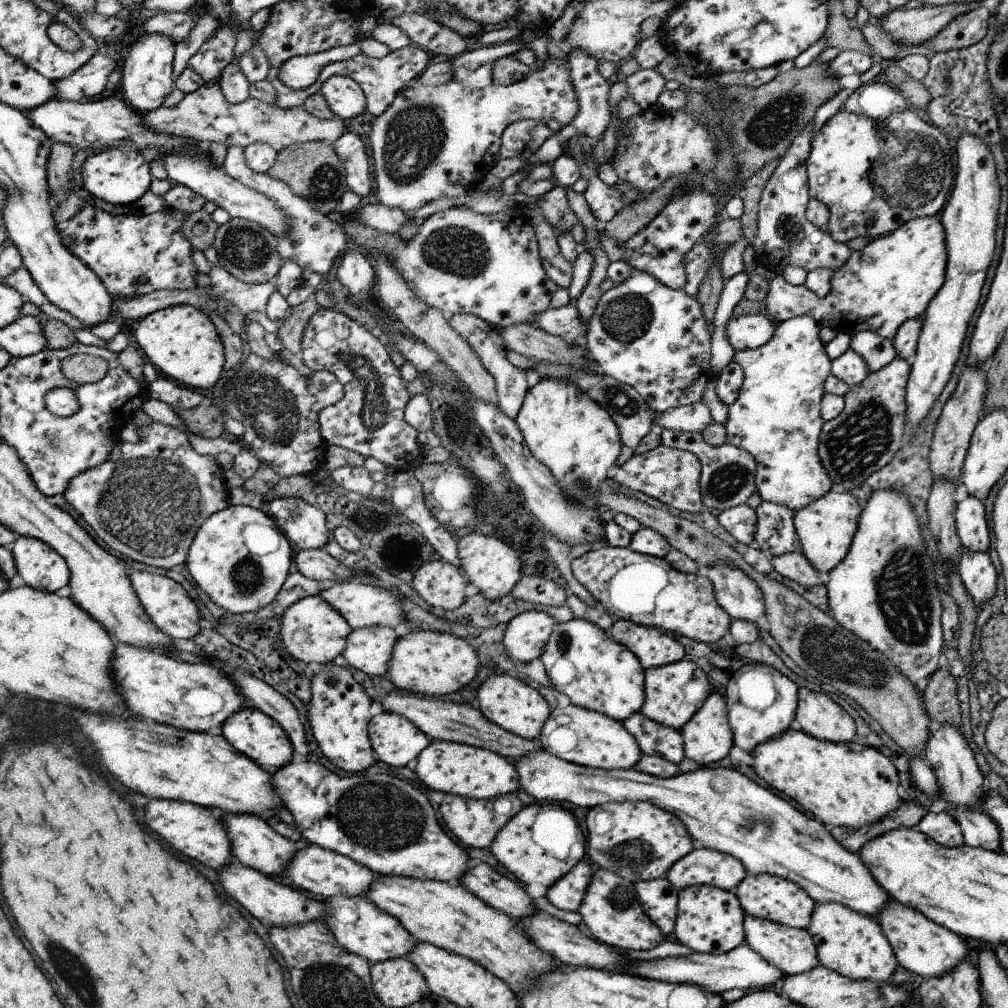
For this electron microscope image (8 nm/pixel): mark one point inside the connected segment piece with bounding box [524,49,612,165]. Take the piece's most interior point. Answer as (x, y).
(592, 89)

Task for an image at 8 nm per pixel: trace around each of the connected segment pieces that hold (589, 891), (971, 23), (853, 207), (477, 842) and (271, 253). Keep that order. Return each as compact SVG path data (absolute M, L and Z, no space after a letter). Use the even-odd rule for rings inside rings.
M603 868L593 871L577 912L582 915L582 921L588 926L592 935L611 947L644 952L656 948L665 939L661 929L642 910L634 884Z
M974 7L954 17L934 38L920 45L930 46L935 53L968 48L987 35L991 18L991 10L987 7Z
M912 108L892 113L884 120L838 109L835 116L813 134L807 179L809 197L823 202L830 211L825 230L836 242L847 243L859 236L872 240L898 230L910 219L934 216L944 208L955 181L952 148L948 138L936 126L920 119Z
M516 792L490 800L464 798L445 793L440 795L438 800L442 818L451 834L466 846L476 846L476 848L488 848L493 843L496 833L524 806Z
M234 217L217 228L212 246L216 249L220 267L234 278L245 283L265 283L276 277L284 264L277 251L278 243L275 236L258 223Z

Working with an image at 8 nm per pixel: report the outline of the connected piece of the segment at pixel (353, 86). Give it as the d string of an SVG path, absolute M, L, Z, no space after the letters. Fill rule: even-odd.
M344 75L330 77L321 86L321 93L325 95L330 110L342 120L352 120L367 110L365 91L353 78Z

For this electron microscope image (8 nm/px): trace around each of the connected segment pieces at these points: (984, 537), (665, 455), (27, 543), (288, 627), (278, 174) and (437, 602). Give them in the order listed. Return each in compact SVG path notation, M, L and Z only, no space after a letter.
M970 495L956 505L956 532L962 547L975 553L986 553L990 547L990 530L984 503Z
M658 445L645 453L634 454L622 466L615 467L611 476L626 492L642 492L652 496L668 506L682 512L701 512L704 510L700 494L701 462L694 453L684 449L673 449L666 445Z
M21 536L15 540L10 549L17 572L26 582L26 586L32 587L34 590L54 593L68 584L68 578L71 578L71 572L68 572L69 566L66 566L65 558L62 558L62 555L58 554L58 551L54 550L48 543L37 538Z
M320 595L307 596L291 604L283 612L280 620L282 620L280 634L282 634L286 650L296 660L311 663L315 667L340 657L353 630L346 618Z
M310 141L283 148L278 152L276 162L268 174L289 183L298 196L309 199L315 209L327 216L328 212L336 210L342 194L347 191L345 162L341 160L334 150L333 143L330 142Z
M438 558L426 562L414 573L412 586L428 604L454 610L467 599L464 595L467 583L460 568Z

